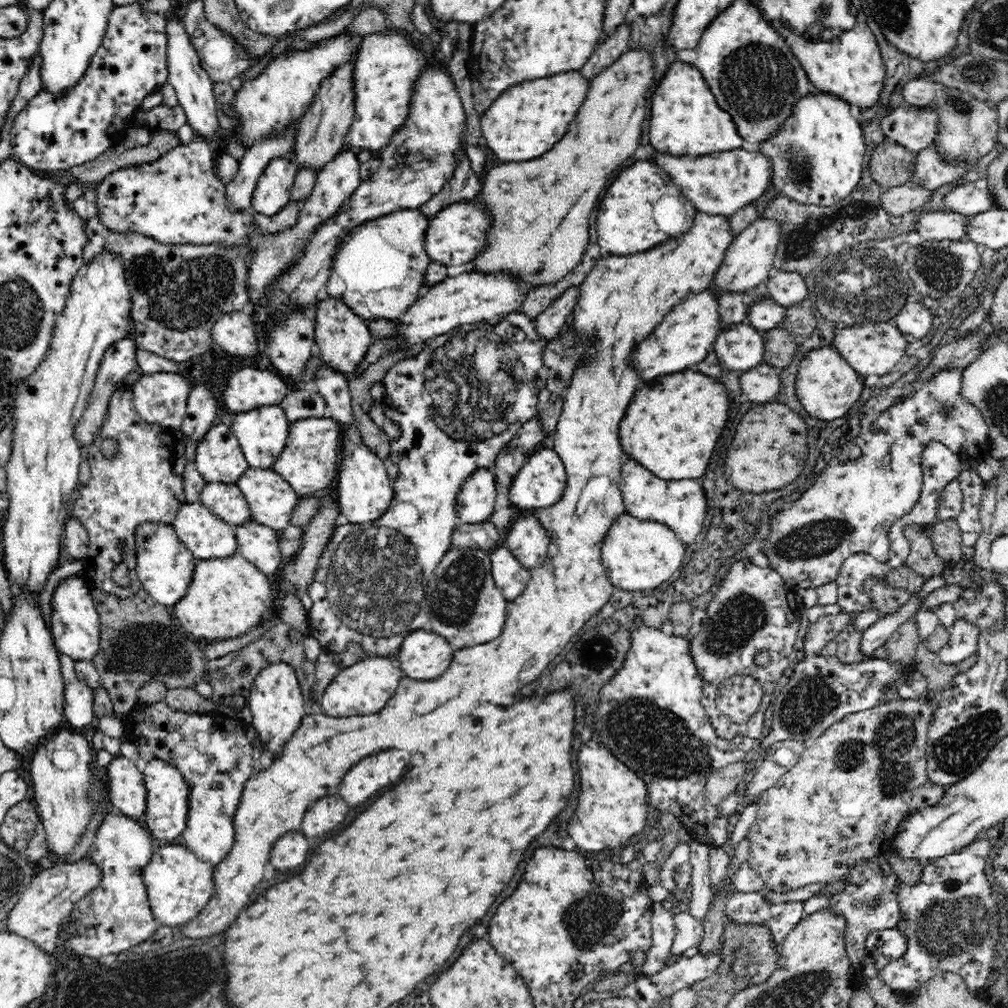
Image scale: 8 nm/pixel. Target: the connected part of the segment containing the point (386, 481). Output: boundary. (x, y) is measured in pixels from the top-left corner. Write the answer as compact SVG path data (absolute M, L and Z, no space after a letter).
M346 424L344 432L344 458L340 474L336 478L336 494L340 494L341 519L350 524L370 524L384 514L394 498L393 482L387 473L384 461L363 443L359 430Z

